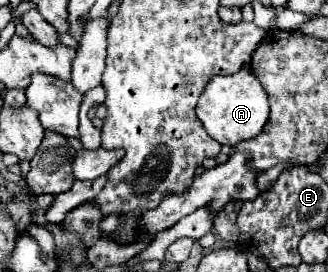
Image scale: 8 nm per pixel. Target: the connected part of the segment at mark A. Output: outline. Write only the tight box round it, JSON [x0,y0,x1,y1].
[197,69,269,147]

